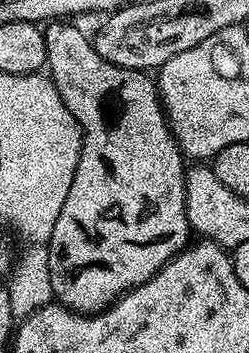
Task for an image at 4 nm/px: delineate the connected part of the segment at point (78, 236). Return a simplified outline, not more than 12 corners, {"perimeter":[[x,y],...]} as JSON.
{"perimeter":[[75,24],[46,69],[83,130],[47,241],[98,314],[192,237],[156,79]]}

